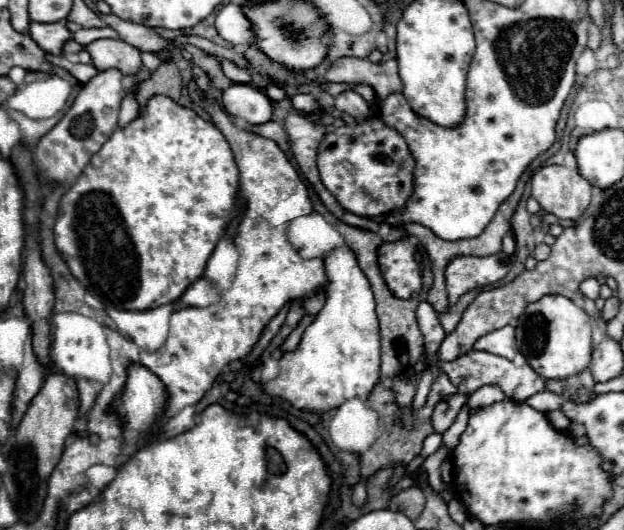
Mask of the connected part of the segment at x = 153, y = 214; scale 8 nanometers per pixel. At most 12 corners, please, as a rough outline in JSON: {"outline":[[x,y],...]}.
{"outline":[[157,95],[61,197],[55,245],[107,307],[203,277],[239,171]]}

